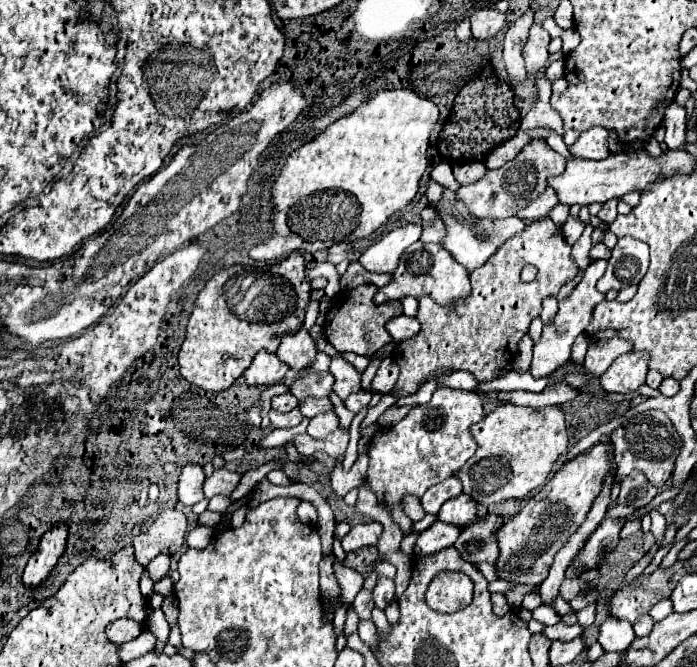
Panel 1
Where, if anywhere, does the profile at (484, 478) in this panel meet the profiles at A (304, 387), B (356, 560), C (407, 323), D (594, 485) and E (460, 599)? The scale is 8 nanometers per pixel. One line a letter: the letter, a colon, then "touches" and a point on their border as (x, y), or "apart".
A: apart
B: apart
C: apart
D: touches (537, 490)
E: apart

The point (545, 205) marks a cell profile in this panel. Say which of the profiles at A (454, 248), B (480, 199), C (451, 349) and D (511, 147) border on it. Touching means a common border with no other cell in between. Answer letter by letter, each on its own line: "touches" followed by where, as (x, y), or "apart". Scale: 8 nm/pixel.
A: touches (520, 218)
B: touches (530, 201)
C: touches (537, 219)
D: apart

